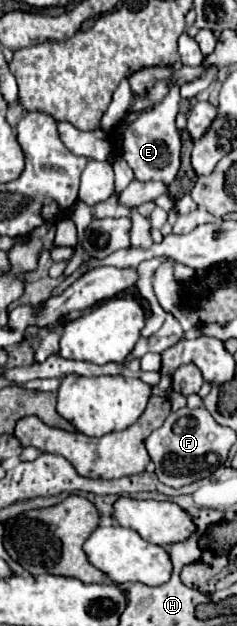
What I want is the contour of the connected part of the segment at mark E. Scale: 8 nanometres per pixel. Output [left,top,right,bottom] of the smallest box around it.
[121,83,181,185]

